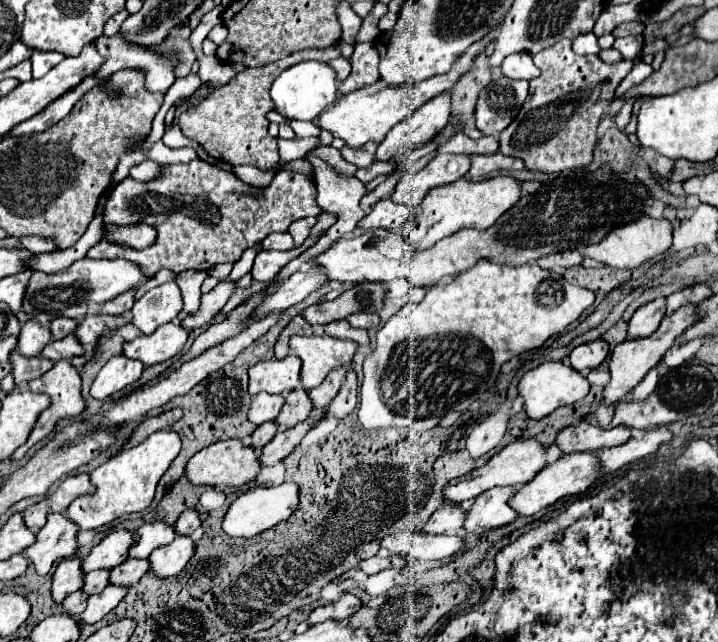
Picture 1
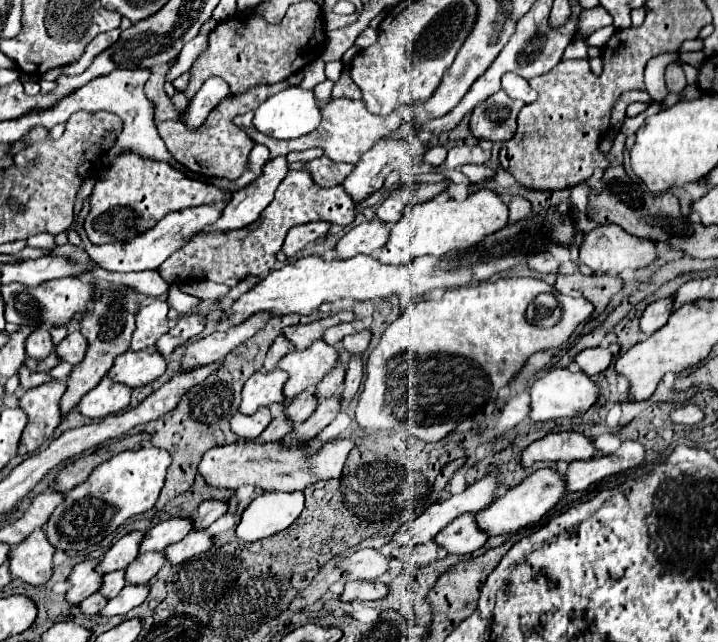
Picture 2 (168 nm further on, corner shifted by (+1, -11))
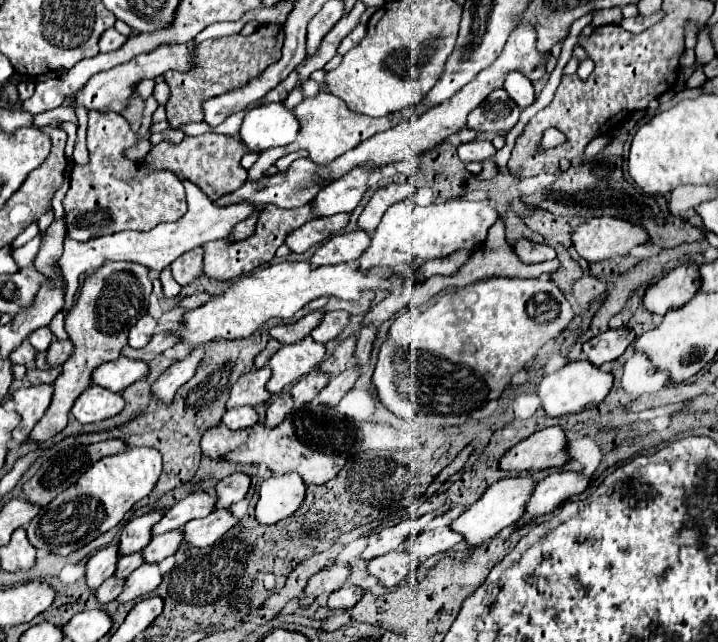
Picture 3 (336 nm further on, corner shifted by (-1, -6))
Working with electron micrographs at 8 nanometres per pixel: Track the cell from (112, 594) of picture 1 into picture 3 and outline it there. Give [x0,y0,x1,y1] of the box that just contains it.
[115,564,161,604]

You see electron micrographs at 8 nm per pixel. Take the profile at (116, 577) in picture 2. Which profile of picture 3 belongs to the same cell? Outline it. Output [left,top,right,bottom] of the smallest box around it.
[115,552,143,578]

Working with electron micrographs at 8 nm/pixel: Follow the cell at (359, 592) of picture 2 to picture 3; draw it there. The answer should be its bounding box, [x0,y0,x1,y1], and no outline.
[327,586,365,608]

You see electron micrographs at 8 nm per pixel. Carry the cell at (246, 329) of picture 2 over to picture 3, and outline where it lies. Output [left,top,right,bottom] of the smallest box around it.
[153,346,205,404]

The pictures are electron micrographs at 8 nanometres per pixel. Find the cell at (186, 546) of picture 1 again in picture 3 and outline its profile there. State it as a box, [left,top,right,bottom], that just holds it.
[183,510,237,548]

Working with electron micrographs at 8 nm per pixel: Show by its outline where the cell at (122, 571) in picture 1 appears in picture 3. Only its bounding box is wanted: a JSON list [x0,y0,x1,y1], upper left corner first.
[141,530,181,564]

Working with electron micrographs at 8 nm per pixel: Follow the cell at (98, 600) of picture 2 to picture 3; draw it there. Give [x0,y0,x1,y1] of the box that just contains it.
[95,576,125,604]

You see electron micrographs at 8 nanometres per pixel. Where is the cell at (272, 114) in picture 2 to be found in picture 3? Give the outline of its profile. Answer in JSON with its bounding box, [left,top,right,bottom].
[241,102,301,152]

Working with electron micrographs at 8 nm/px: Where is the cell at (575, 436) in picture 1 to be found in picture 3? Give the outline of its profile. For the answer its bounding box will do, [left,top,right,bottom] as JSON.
[499,426,569,472]

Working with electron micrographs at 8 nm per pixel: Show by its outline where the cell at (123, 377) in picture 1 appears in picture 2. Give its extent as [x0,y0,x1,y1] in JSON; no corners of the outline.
[77,377,129,419]

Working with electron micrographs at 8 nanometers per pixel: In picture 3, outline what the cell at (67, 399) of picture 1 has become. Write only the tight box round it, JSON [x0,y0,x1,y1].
[13,384,53,442]

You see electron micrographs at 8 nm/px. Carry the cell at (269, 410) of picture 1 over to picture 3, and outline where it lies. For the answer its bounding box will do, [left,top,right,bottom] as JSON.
[223,406,259,430]

